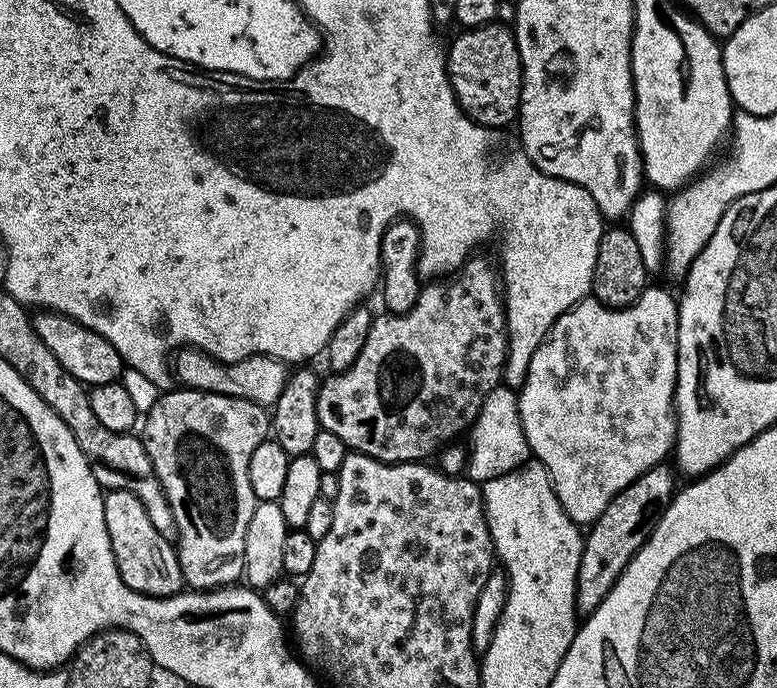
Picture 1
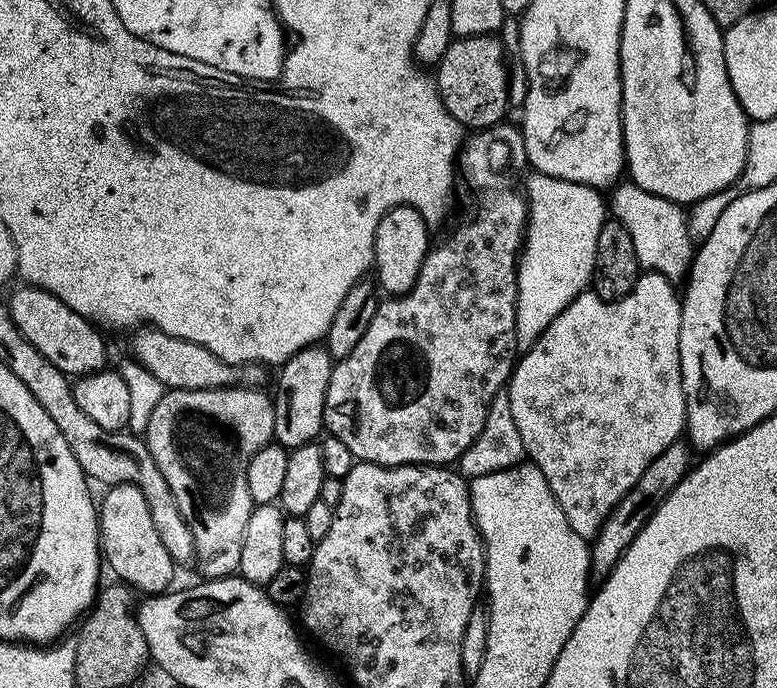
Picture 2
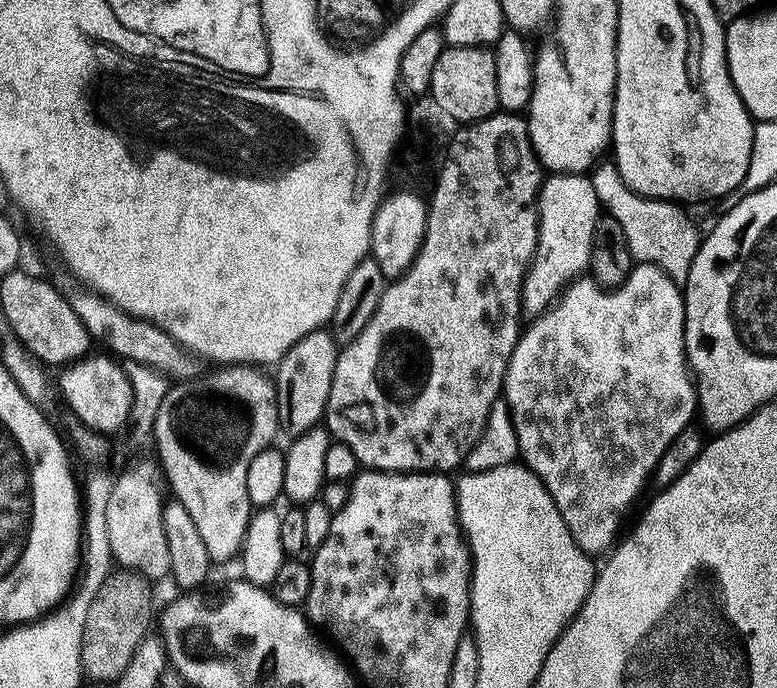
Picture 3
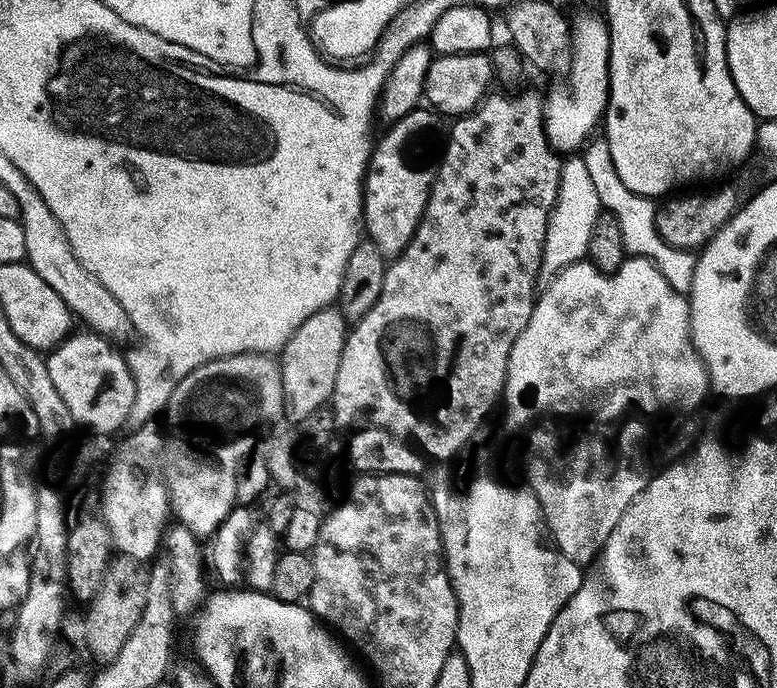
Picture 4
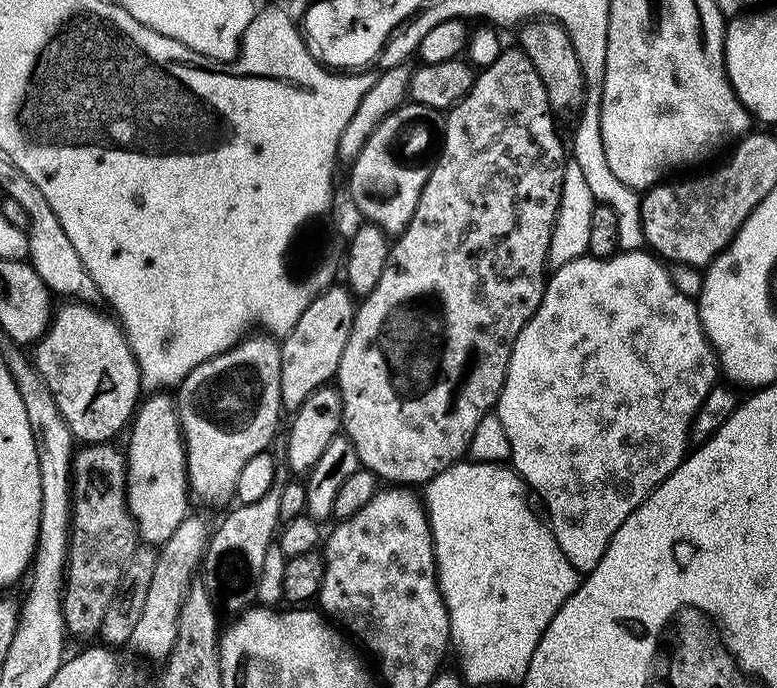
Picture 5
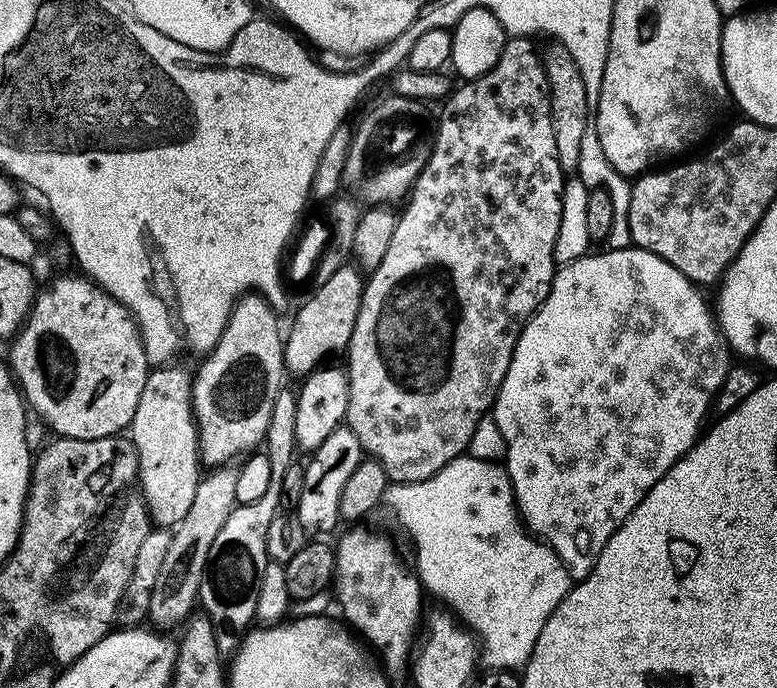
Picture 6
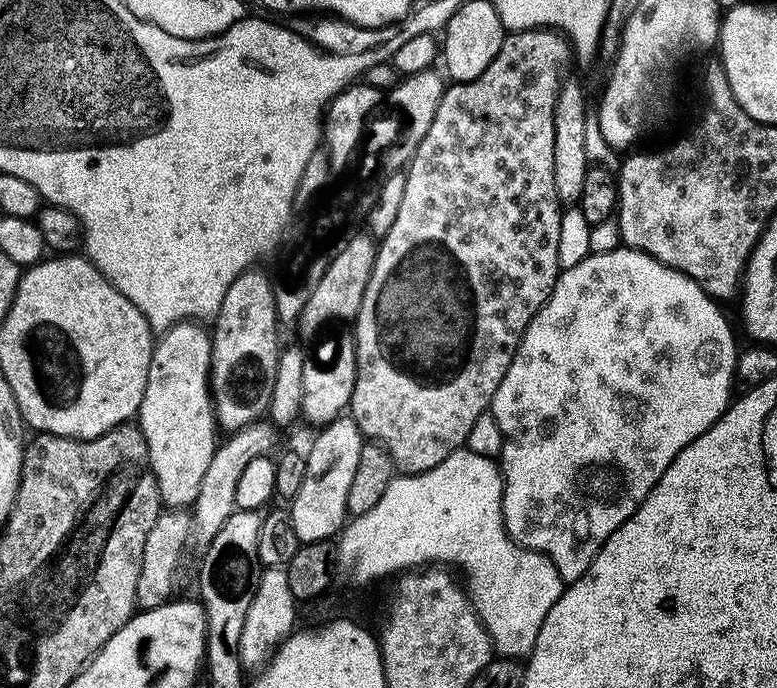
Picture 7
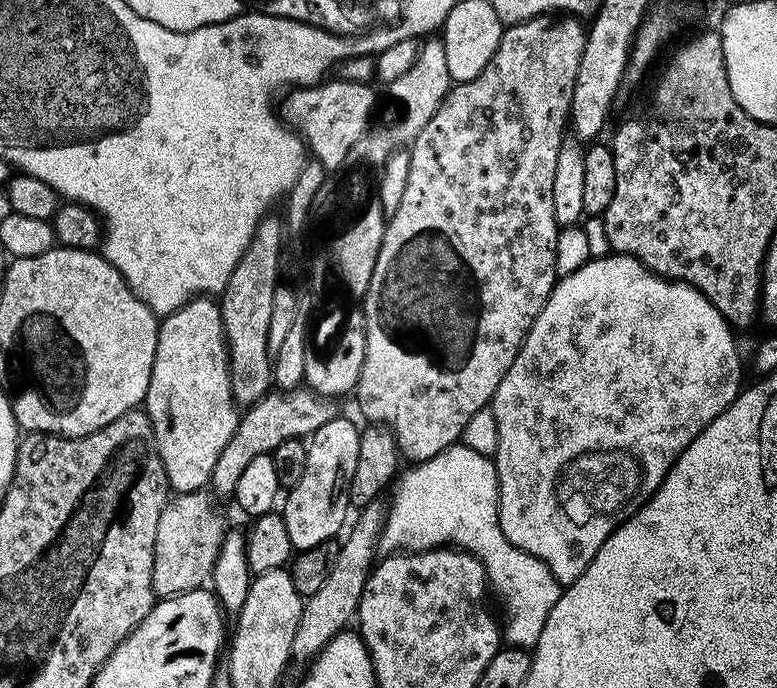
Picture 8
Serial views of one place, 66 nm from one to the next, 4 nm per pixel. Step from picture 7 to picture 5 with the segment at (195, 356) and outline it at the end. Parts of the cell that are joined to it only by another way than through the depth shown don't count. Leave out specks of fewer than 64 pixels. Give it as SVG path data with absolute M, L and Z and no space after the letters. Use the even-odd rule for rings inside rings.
M171 395L152 396L137 407L130 424L126 459L128 461L128 509L136 519L139 539L148 546L165 544L190 514L188 467L180 419Z

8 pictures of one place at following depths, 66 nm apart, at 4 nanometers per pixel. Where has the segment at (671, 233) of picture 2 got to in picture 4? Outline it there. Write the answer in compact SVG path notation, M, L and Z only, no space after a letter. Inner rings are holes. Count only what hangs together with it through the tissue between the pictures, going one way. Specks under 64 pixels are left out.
M602 136L589 139L582 155L586 170L593 181L594 190L598 193L601 207L615 214L622 229L623 248L627 255L640 256L652 261L659 272L674 287L676 293L685 296L693 288L694 270L696 269L697 255L691 249L670 246L662 239L657 229L657 205L647 196L636 195L622 182L614 169L613 159L610 158L610 148L607 140Z

